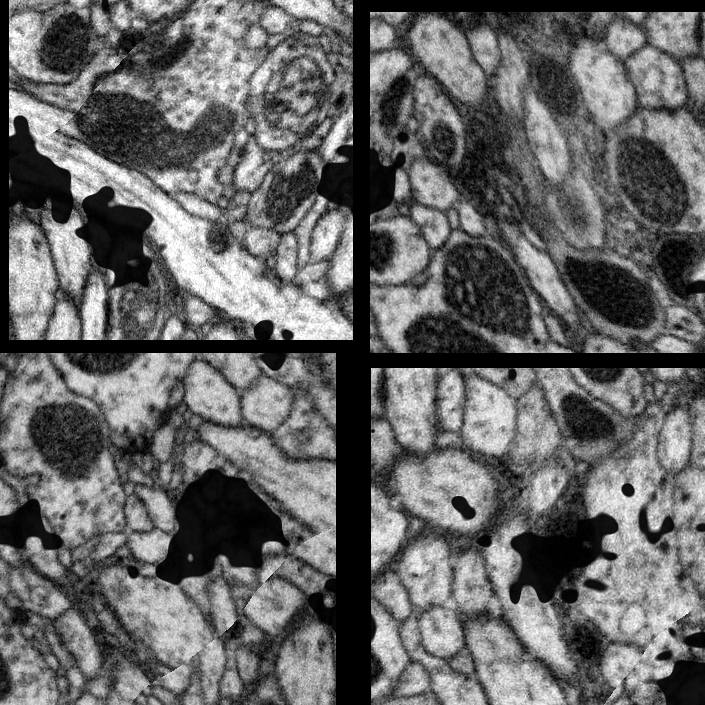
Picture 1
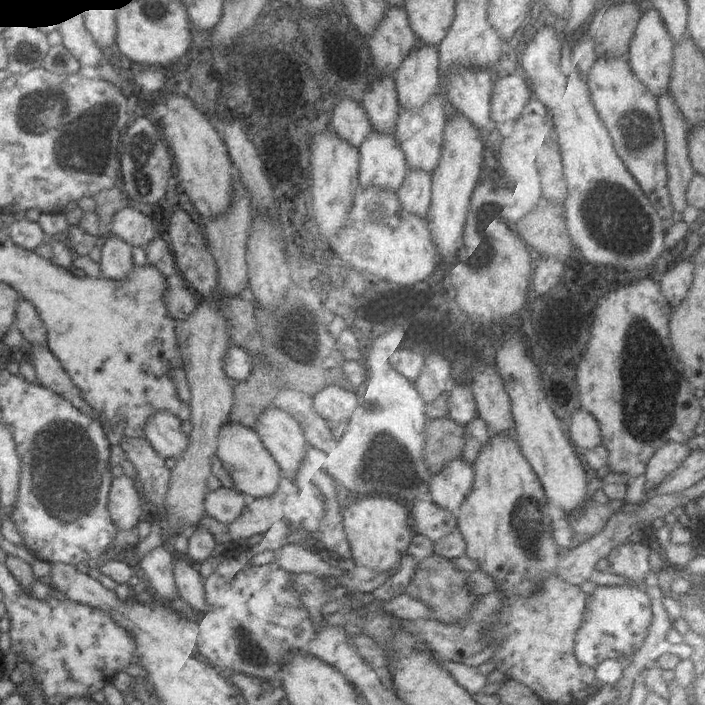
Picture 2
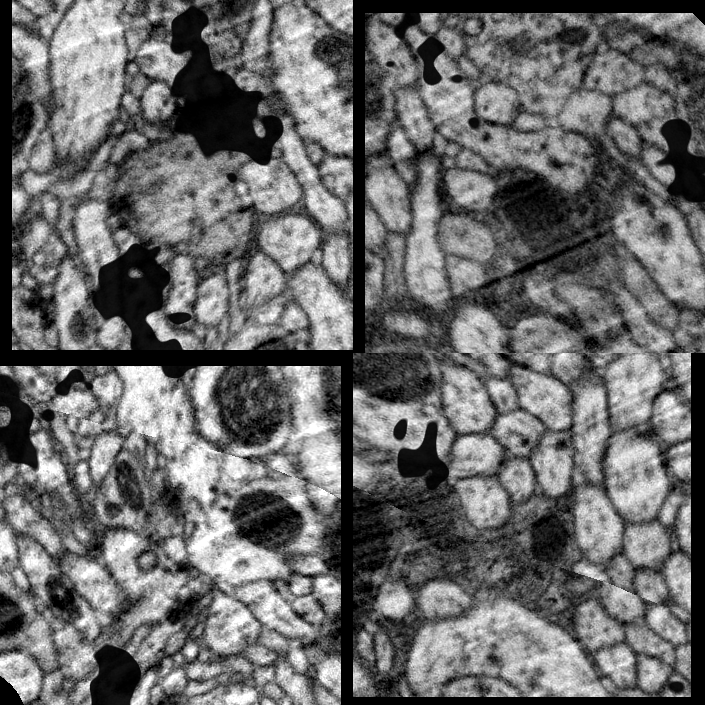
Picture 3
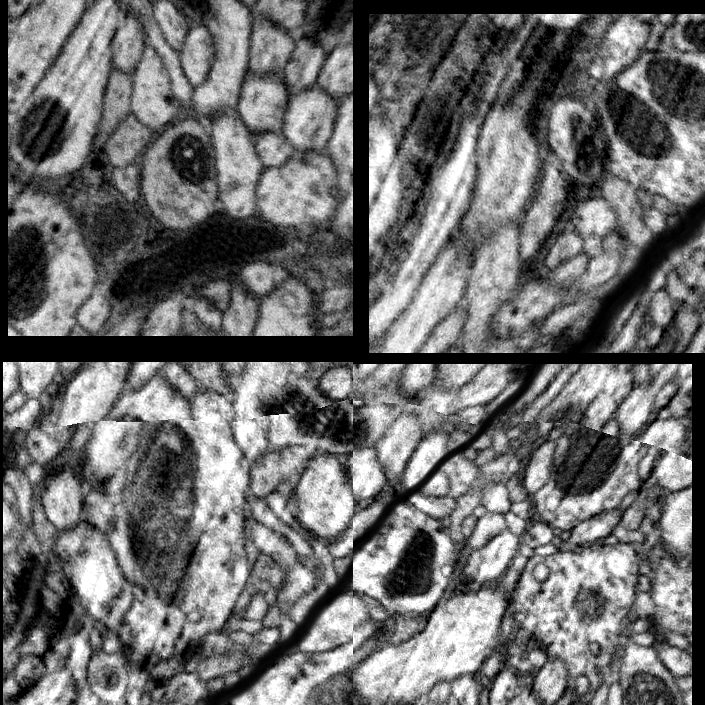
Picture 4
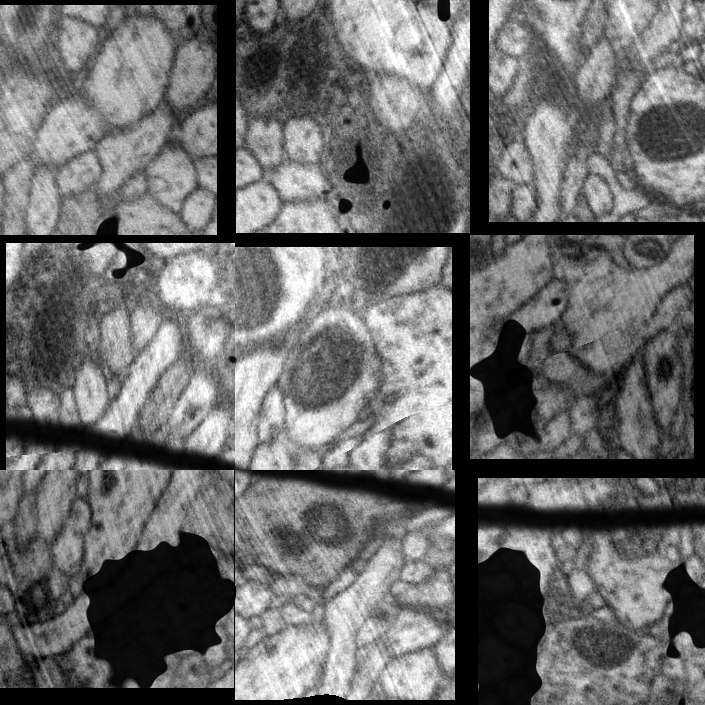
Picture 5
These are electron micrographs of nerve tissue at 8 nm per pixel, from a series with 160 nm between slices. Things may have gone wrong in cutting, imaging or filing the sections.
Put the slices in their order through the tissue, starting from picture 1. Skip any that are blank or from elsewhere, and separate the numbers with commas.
1, 2, 4, 3, 5

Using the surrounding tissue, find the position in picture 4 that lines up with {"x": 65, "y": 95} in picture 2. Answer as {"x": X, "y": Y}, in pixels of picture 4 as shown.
{"x": 654, "y": 79}

